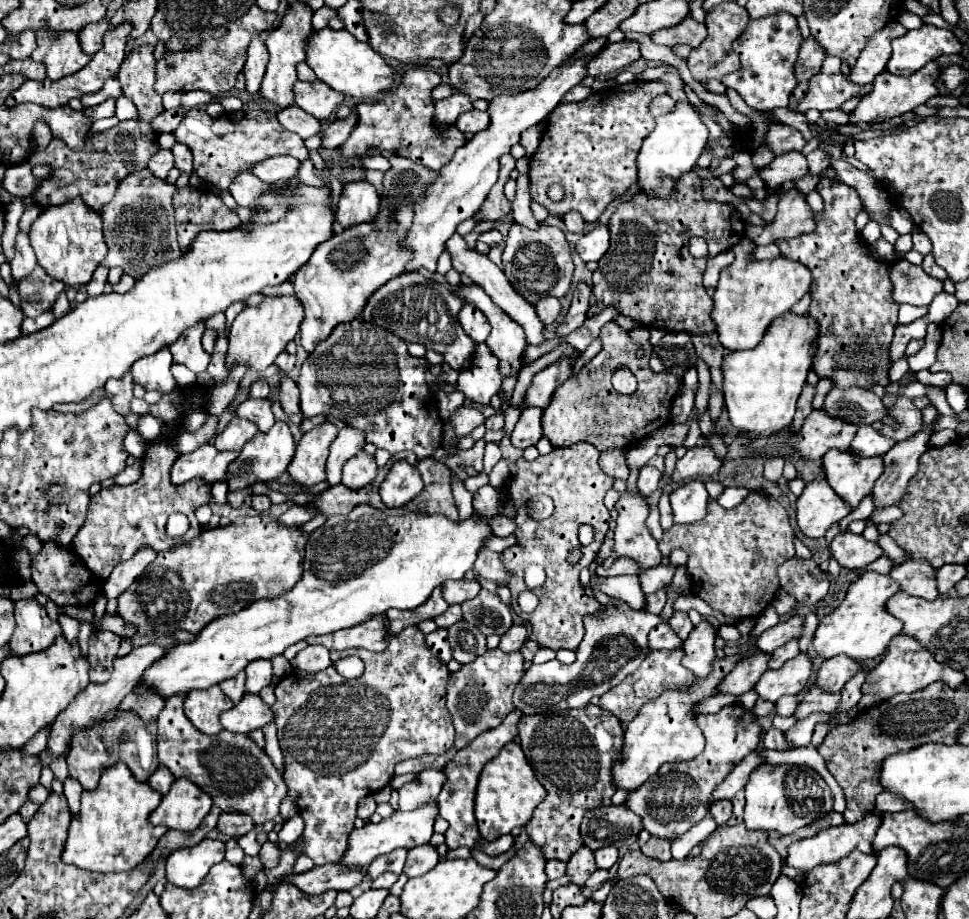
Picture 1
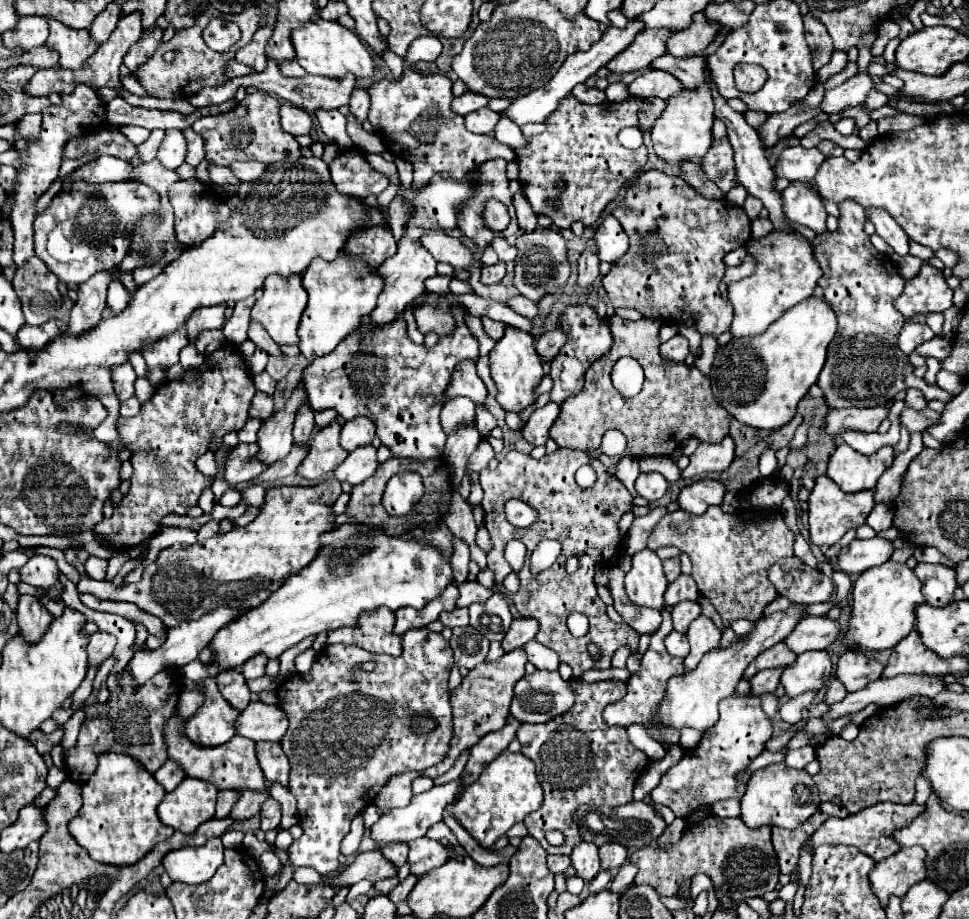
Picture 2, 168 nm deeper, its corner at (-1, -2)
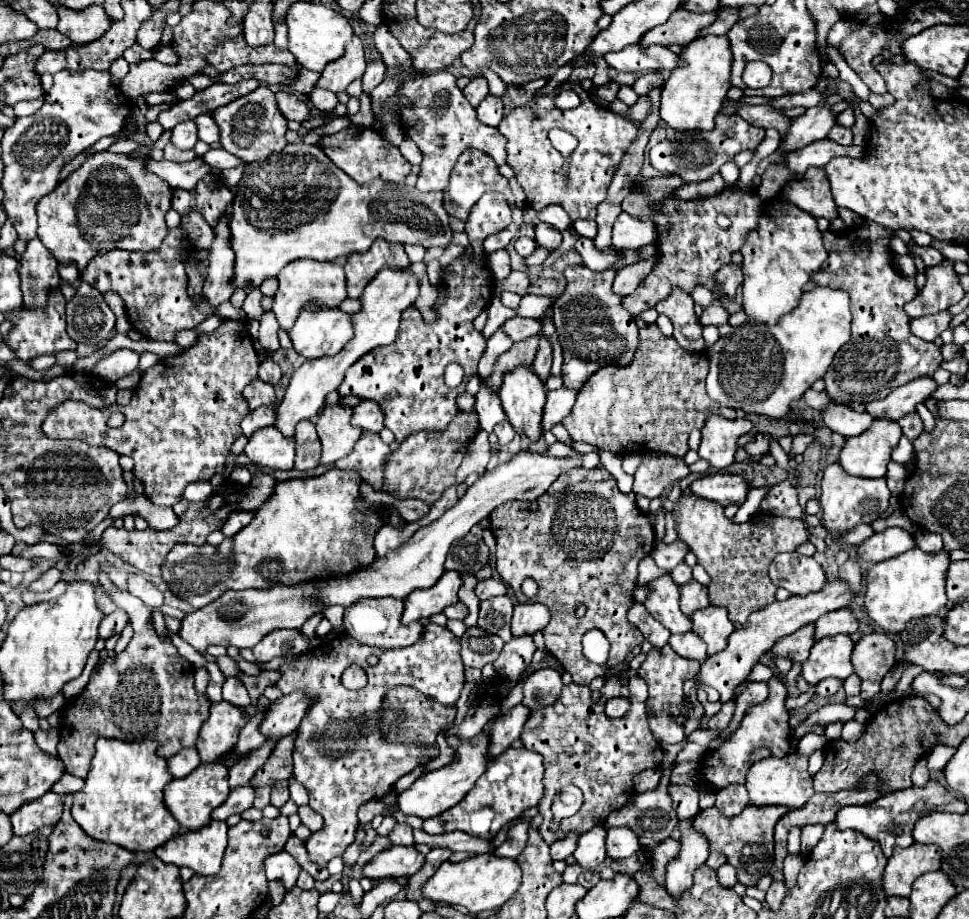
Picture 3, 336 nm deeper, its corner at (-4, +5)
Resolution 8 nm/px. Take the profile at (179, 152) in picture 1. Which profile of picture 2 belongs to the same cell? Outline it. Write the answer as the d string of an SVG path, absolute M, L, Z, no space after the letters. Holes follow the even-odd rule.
M190 127L184 129L184 137L186 137L186 163L196 167L204 159L204 139Z

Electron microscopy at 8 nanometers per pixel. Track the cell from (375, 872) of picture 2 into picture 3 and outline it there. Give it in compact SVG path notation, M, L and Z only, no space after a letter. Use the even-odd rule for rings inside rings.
M393 846L379 856L375 856L369 864L365 864L363 874L367 878L397 878L397 876L413 876L423 866L425 856L415 850L415 846L401 848Z

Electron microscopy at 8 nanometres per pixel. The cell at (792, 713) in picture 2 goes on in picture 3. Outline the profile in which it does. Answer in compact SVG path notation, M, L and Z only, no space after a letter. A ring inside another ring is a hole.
M829 678L829 680L819 682L815 688L817 688L817 694L819 694L819 696L833 696L841 686L843 686L841 680L837 680L837 678Z

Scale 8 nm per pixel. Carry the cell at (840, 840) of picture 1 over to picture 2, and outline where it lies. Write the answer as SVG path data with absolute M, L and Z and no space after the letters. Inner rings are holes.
M876 803L874 807L866 807L856 815L848 815L844 819L838 819L838 817L828 819L806 843L806 849L814 851L818 845L852 845L852 847L858 847L862 853L870 855L874 861L882 861L900 849L900 845L892 839L892 833L896 829L906 827L906 823L910 823L922 811L924 811L924 805L916 805L916 803L910 803L910 805Z

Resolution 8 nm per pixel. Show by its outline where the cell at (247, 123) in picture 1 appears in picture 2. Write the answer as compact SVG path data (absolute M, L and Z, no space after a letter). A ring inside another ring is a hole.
M256 91L248 93L234 109L216 117L202 117L194 121L192 129L204 139L204 159L208 165L228 167L234 161L262 161L262 163L282 163L302 157L302 147L292 135L286 135L278 123L280 103L274 95Z

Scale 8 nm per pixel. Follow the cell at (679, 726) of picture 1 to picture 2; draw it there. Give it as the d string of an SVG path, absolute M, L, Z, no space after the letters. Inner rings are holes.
M792 605L786 611L764 617L756 623L756 627L748 633L748 637L744 641L738 641L726 649L714 649L714 651L706 653L694 671L686 671L682 675L670 679L666 695L660 703L660 709L656 711L656 715L658 715L656 725L662 731L664 731L664 727L674 727L676 731L680 731L682 727L692 727L698 731L706 731L706 729L714 727L714 723L718 721L718 703L722 699L734 695L734 689L736 689L744 669L748 667L748 663L754 661L756 655L760 655L762 651L770 649L780 639L784 639L800 619L802 619L800 605Z

